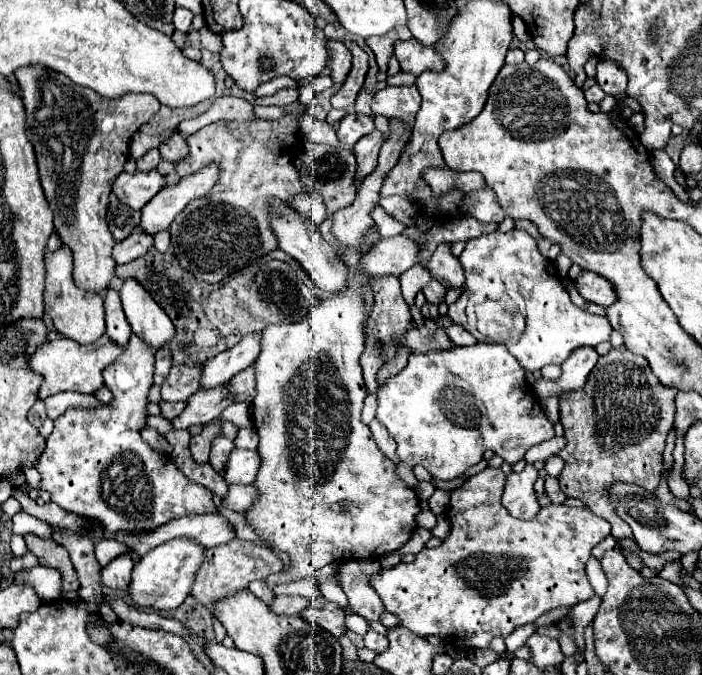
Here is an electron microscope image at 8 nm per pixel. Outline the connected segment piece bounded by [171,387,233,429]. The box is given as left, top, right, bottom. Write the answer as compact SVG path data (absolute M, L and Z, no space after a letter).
M225 387L221 389L209 389L209 391L197 391L187 399L187 405L179 417L171 421L173 429L189 429L193 425L205 425L219 417L219 413L231 405L231 395Z

